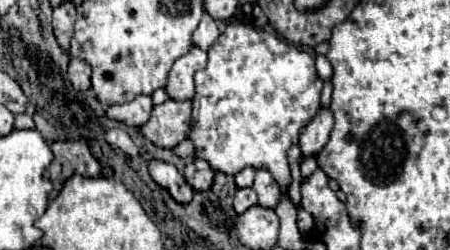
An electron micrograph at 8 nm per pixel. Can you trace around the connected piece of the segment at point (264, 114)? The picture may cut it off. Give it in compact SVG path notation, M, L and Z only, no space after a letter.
M240 19L240 23L230 23L226 31L216 39L216 43L208 49L208 65L194 75L194 81L194 123L188 133L188 139L194 143L194 157L206 159L214 171L222 171L226 175L236 175L244 167L252 167L256 171L266 169L276 179L282 195L288 197L292 175L286 151L292 143L298 141L304 123L308 123L308 119L312 119L312 115L316 115L316 111L320 109L322 79L316 73L314 57L310 57L296 45L282 41L278 35L258 31L252 25L244 23L244 19Z

